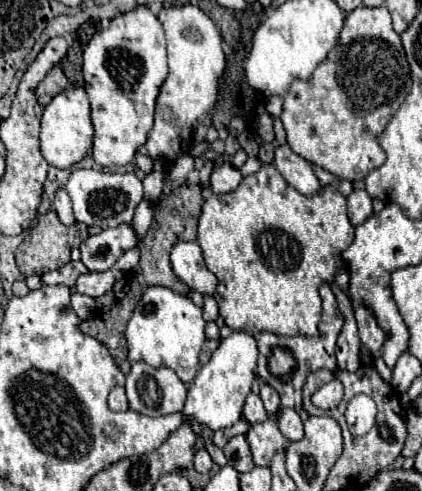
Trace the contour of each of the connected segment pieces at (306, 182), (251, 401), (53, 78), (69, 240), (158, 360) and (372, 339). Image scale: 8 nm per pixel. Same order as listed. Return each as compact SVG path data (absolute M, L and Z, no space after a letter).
M287 145L277 147L273 165L287 179L287 183L291 183L291 187L295 187L297 191L303 191L303 195L315 195L315 191L319 191L319 187L323 187L319 183L319 179L315 177L311 163L305 161L303 157L295 155L291 151L291 147L287 147Z
M249 393L245 407L243 407L243 417L251 423L259 423L259 421L267 419L267 413L265 413L265 407L263 407L263 401L261 401L259 395Z
M57 65L57 67L53 67L53 69L47 73L47 77L39 83L39 87L37 87L37 99L39 99L39 103L45 107L55 95L59 95L59 91L65 91L67 87L69 87L69 81L67 81L67 77L63 75L61 67Z
M51 209L37 219L37 225L31 229L31 233L19 245L19 249L15 253L17 267L25 277L43 275L43 273L49 273L53 269L59 269L59 267L63 267L65 263L71 261L71 257L69 257L71 249L78 247L88 237L89 233L85 224L76 222L71 226L65 226L59 221L57 213Z
M149 287L127 323L125 337L131 363L145 361L151 367L171 367L183 383L191 383L197 375L199 353L205 341L203 311L189 297L173 293L167 287Z
M361 305L361 307L355 309L355 321L357 321L357 327L359 327L361 345L365 347L365 351L371 357L377 357L379 351L381 351L381 347L383 347L385 333L383 333L383 329L377 323L375 313L369 307Z

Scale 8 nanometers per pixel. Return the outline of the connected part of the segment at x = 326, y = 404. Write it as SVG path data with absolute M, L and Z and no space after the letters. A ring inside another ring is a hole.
M335 379L329 385L323 385L315 395L313 395L313 403L321 409L335 409L339 405L343 397L343 385Z

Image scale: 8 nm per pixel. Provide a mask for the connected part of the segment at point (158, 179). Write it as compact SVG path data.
M155 159L155 171L145 177L143 189L145 189L145 195L143 195L145 201L155 203L161 197L163 193L163 161L161 159Z

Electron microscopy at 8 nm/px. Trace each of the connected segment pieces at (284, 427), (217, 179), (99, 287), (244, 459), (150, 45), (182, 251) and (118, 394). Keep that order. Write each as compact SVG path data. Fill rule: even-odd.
M295 409L281 411L277 415L277 425L289 441L299 441L303 437L303 421Z
M223 163L211 173L211 191L213 193L231 193L241 183L241 173L231 163Z
M111 271L107 273L87 273L87 275L81 275L75 283L75 289L83 295L89 295L89 297L101 297L103 293L107 293L113 283L115 283L115 275Z
M237 435L237 437L229 439L229 443L223 447L223 453L225 453L229 465L235 467L239 473L247 473L255 467L253 459L251 459L249 443L245 441L243 435Z
M137 7L135 11L115 17L107 29L93 35L83 51L83 77L95 125L91 151L95 163L115 167L135 159L137 149L147 141L153 127L155 99L167 73L163 25L147 7Z
M181 241L171 251L173 273L189 285L189 289L201 295L213 295L217 287L217 277L207 271L201 257L201 247L195 241Z
M115 387L109 393L109 409L111 411L127 411L127 397L125 397L123 387Z

